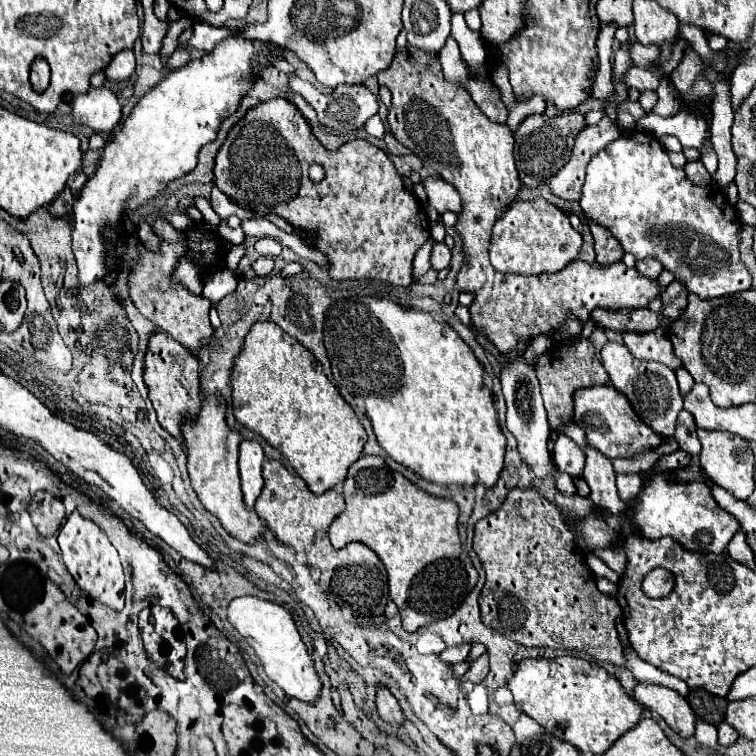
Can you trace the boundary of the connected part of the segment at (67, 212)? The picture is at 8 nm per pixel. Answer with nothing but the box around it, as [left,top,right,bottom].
[47,187,73,217]

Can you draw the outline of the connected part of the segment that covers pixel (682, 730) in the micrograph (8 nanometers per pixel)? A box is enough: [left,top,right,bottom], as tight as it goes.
[633,683,695,737]

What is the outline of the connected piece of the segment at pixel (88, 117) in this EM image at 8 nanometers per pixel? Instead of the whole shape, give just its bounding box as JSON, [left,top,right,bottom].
[73,87,121,133]

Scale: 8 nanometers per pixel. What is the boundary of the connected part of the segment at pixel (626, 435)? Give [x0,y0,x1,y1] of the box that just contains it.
[575,385,667,459]

